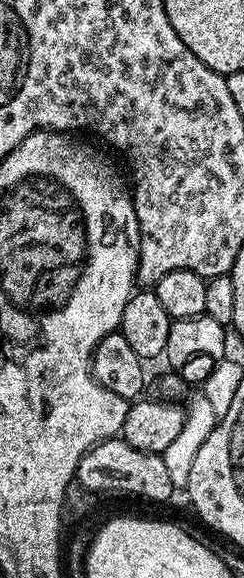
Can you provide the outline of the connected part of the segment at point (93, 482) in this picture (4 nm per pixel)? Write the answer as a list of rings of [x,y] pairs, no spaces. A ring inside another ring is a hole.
[[[122,437],[106,439],[81,457],[79,467],[75,470],[75,479],[85,489],[94,493],[116,491],[119,495],[140,495],[143,499],[152,499],[155,503],[163,503],[170,495],[176,494],[172,478],[165,469],[162,455],[145,453],[141,449],[133,449]]]

